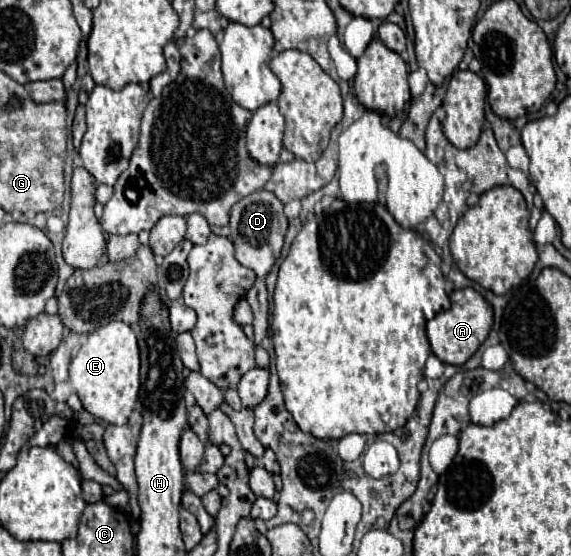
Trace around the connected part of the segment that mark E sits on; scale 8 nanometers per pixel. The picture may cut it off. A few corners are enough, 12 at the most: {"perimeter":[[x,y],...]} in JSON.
{"perimeter":[[131,327],[91,331],[69,365],[85,411],[127,423],[139,391]]}

